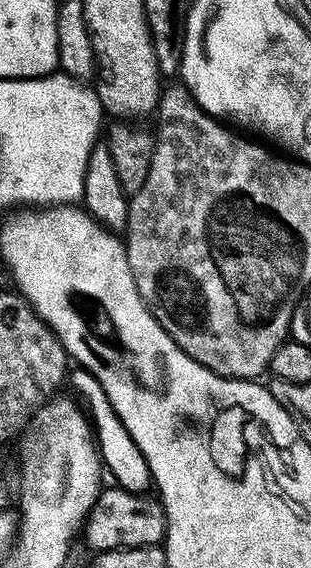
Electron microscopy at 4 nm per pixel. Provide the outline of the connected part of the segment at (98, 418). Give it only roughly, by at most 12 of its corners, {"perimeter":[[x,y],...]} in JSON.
{"perimeter":[[80,367],[69,383],[85,404],[101,463],[121,489],[145,493],[149,466],[109,397]]}

